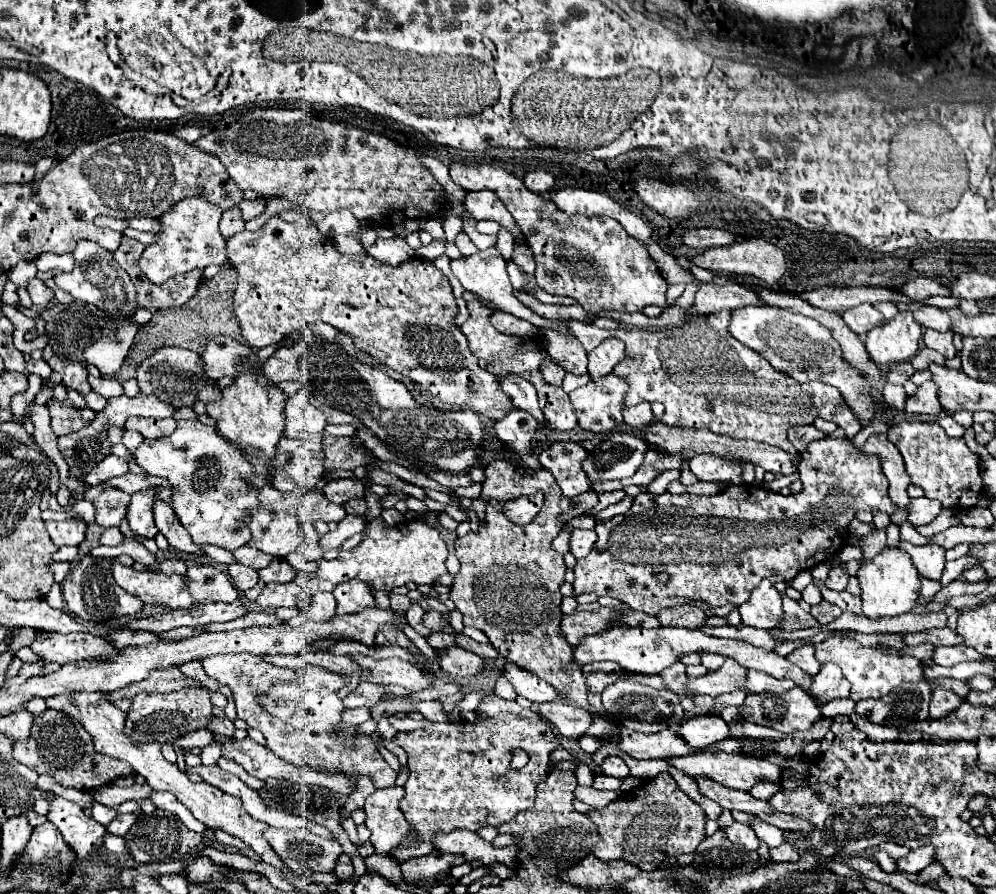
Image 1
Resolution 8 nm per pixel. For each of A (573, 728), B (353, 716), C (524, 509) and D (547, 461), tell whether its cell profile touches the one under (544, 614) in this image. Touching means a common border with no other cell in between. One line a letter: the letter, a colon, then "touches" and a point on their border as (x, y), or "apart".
A: touches (576, 706)
B: apart
C: touches (517, 498)
D: touches (559, 486)

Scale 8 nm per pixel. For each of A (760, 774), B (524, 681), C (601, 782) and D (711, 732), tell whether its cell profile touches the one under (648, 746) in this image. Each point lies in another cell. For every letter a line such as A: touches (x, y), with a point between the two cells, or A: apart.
A: touches (679, 755)
B: apart
C: apart
D: touches (683, 740)

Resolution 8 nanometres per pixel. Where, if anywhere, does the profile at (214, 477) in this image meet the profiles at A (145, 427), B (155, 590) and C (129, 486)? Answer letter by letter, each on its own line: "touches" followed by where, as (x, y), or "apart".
A: touches (163, 436)
B: apart
C: touches (163, 478)

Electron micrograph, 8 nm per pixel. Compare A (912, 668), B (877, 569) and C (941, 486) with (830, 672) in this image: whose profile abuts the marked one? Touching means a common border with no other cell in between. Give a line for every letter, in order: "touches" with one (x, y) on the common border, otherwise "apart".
A: touches (842, 673)
B: apart
C: apart

